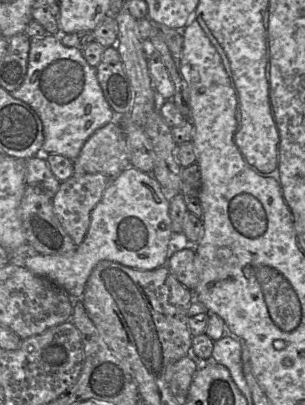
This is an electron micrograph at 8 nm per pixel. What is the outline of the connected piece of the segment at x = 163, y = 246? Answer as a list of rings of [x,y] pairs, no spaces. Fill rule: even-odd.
[[[130,166],[111,178],[101,200],[91,212],[84,240],[72,253],[43,255],[31,252],[21,262],[34,274],[61,287],[73,299],[80,299],[92,270],[100,261],[115,261],[138,270],[156,269],[167,264],[172,245],[169,200],[152,173]]]

